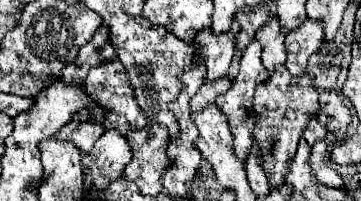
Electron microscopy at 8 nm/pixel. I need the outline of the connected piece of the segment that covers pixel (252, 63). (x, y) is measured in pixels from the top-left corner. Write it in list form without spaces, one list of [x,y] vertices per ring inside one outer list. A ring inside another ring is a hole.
[[[253,41],[251,45],[247,45],[247,49],[243,51],[243,57],[241,57],[241,71],[239,75],[235,77],[231,89],[223,95],[219,95],[215,99],[215,105],[225,111],[225,117],[229,121],[229,129],[233,133],[233,141],[235,141],[235,153],[237,157],[241,157],[241,161],[245,161],[245,157],[249,155],[249,149],[253,145],[253,125],[255,125],[255,117],[253,117],[253,91],[255,87],[265,81],[269,77],[269,73],[265,71],[263,63],[261,63],[261,45],[257,41]]]

